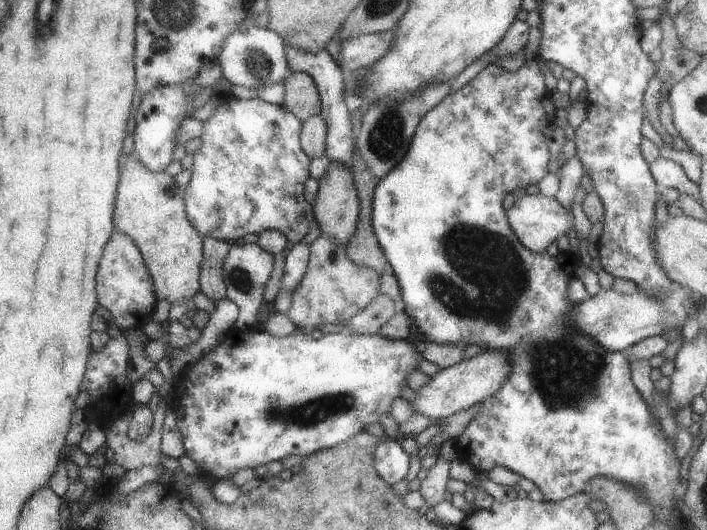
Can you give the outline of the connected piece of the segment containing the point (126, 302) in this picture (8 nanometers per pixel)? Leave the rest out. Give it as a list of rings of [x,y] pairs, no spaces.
[[[111,234],[109,242],[105,244],[97,266],[95,292],[97,304],[109,310],[115,332],[141,330],[142,325],[151,320],[151,313],[158,300],[155,298],[154,288],[140,252],[124,234]]]

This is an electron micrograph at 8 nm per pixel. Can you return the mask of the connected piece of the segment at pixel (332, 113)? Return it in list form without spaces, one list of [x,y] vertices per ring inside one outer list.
[[[284,46],[284,55],[291,73],[299,71],[300,73],[308,74],[315,83],[320,98],[320,110],[317,113],[327,125],[327,132],[324,140],[324,155],[329,161],[345,165],[350,170],[352,156],[355,154],[356,150],[354,147],[356,127],[354,123],[351,122],[349,107],[344,103],[342,97],[345,80],[341,69],[336,65],[325,48],[316,53],[306,53]]]

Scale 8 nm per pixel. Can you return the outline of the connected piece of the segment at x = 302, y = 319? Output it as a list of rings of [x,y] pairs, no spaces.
[[[320,233],[308,245],[308,251],[304,275],[290,294],[291,305],[283,312],[295,328],[315,329],[323,325],[342,325],[381,294],[381,276],[371,268],[352,263],[346,255],[346,246],[343,243]]]

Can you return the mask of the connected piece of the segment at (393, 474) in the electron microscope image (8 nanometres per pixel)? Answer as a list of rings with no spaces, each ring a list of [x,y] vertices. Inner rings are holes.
[[[381,438],[372,454],[376,475],[391,486],[407,474],[409,455],[401,448],[397,438]]]

